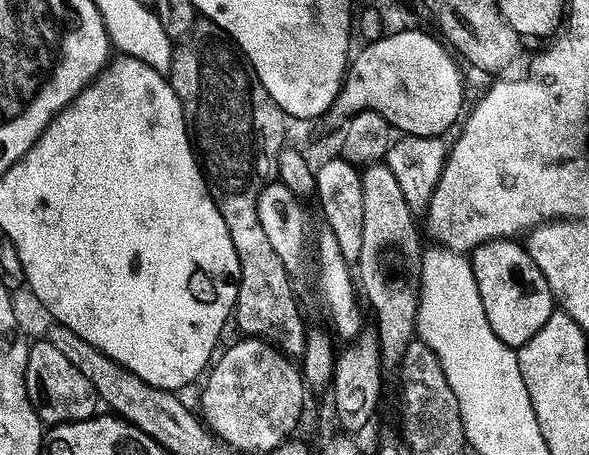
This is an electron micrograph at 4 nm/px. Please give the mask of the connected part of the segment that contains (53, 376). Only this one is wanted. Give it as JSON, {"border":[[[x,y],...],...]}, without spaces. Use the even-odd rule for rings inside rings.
{"border":[[[49,340],[35,341],[30,347],[26,365],[26,391],[38,418],[47,427],[88,420],[100,410],[96,388],[92,388],[91,382]]]}

